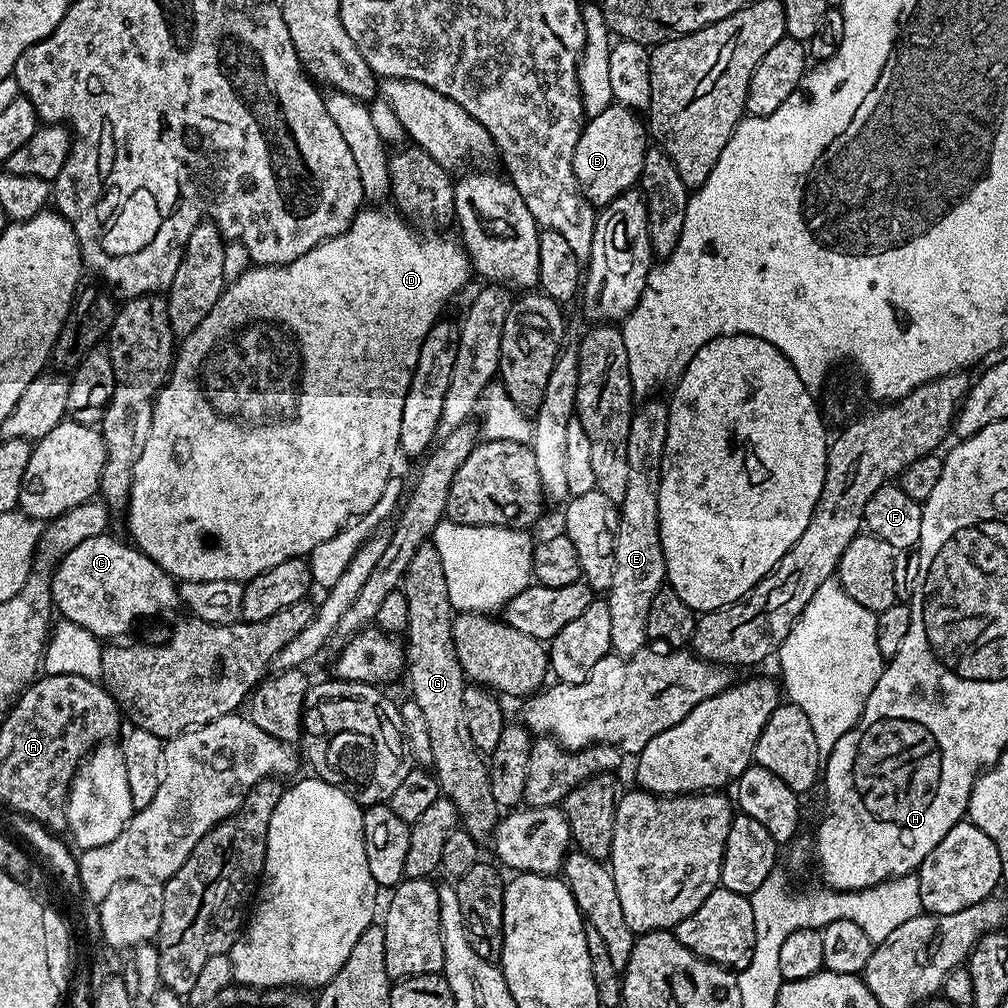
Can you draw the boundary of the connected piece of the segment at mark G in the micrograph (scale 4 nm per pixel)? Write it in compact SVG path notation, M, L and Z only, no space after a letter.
M425 542L414 550L404 574L402 591L408 609L406 633L406 677L412 683L411 699L422 706L426 726L430 734L432 751L431 767L440 791L456 807L456 815L462 827L478 842L492 835L501 809L490 794L490 778L485 757L475 748L466 726L466 711L463 706L463 690L466 677L458 662L452 638L454 609L446 590L446 570L442 570L442 558L436 545Z

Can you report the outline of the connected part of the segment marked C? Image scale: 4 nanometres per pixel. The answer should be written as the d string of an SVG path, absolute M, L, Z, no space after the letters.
M111 534L86 538L74 546L62 557L50 576L50 600L61 613L63 619L77 624L79 628L90 630L97 638L112 636L108 638L120 638L124 631L131 626L135 620L143 616L156 616L159 612L168 612L172 607L180 604L180 590L177 581L169 576L162 566L158 566L139 548L131 543L123 544L115 540Z

